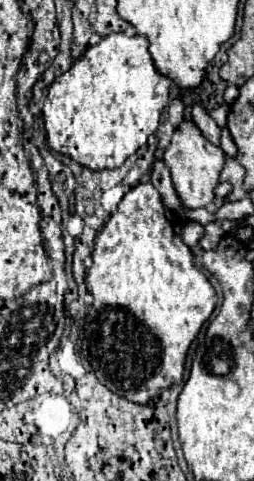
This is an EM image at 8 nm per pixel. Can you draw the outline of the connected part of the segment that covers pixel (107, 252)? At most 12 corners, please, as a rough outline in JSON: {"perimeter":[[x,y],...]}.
{"perimeter":[[150,181],[98,233],[88,361],[150,403],[217,303]]}

